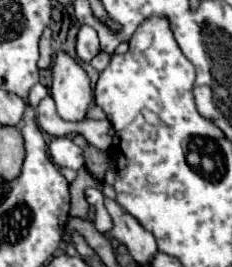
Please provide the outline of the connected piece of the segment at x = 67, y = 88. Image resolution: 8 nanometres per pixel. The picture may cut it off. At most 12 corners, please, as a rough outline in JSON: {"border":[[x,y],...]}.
{"border":[[63,50],[53,54],[49,94],[59,116],[83,120],[93,90]]}

